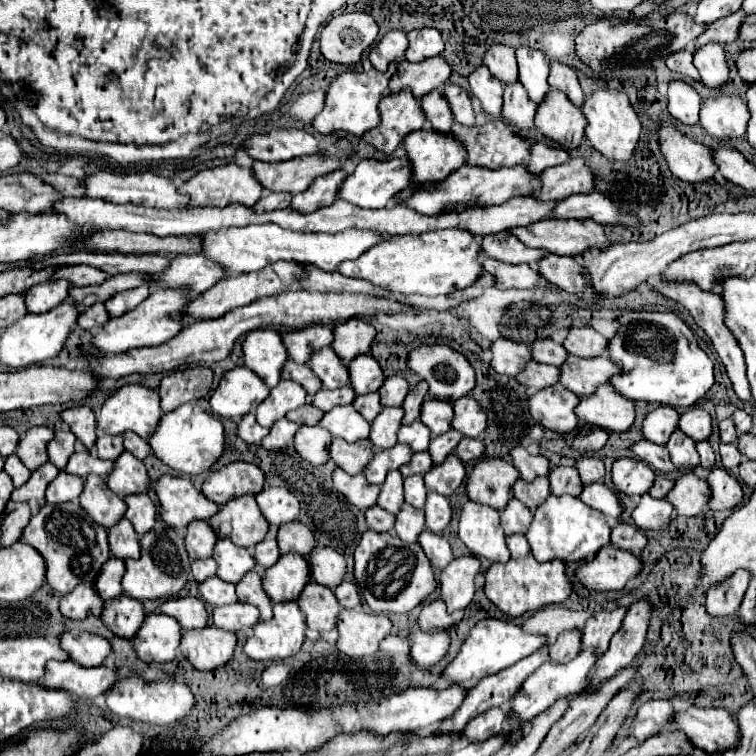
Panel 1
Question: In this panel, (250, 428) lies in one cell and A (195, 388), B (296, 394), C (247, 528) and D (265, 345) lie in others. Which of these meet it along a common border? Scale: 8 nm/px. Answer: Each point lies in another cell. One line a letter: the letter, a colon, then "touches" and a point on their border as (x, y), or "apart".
A: apart
B: touches (258, 422)
C: apart
D: apart

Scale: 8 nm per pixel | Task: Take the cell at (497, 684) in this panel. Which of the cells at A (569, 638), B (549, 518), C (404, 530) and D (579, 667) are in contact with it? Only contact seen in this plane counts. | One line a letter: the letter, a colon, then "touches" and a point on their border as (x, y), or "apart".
A: touches (548, 652)
B: apart
C: apart
D: touches (523, 681)

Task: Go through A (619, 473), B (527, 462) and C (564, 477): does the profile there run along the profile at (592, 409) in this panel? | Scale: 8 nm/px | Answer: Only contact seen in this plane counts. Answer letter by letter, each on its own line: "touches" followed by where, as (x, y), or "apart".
A: apart
B: apart
C: apart

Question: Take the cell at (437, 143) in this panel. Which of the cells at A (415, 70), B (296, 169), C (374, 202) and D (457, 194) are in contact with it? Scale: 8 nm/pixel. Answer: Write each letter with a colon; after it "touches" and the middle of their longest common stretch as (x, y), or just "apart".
A: apart
B: apart
C: touches (411, 168)
D: touches (451, 172)

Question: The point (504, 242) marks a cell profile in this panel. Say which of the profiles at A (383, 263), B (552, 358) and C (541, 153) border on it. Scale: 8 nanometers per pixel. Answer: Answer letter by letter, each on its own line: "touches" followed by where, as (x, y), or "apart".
A: touches (481, 246)
B: apart
C: apart

